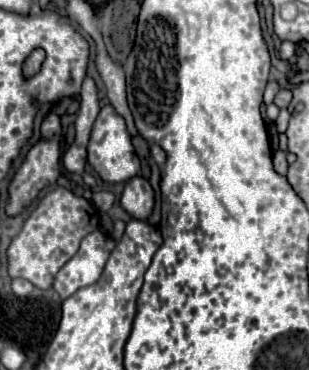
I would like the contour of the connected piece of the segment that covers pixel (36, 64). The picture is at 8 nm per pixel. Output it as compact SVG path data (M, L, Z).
M34 49L34 51L32 51L32 53L26 57L26 61L24 61L24 67L22 67L24 77L26 77L26 79L34 77L34 75L36 75L36 73L42 69L44 59L46 59L46 53L44 53L42 49Z

